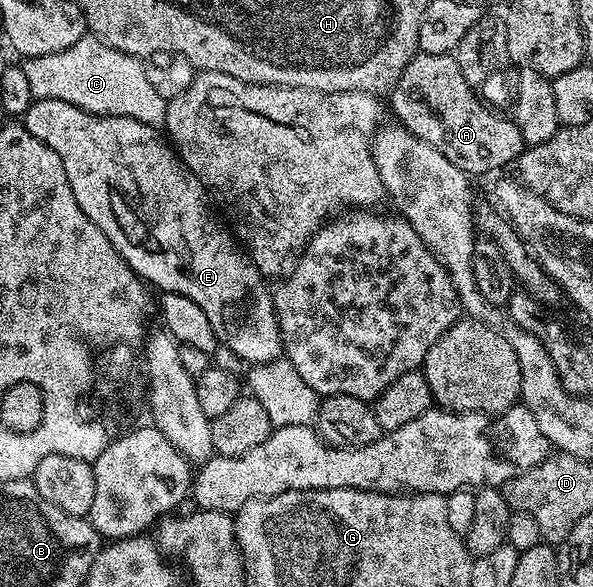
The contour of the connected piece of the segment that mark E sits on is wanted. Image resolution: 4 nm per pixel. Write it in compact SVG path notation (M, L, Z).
M43 98L37 99L36 104L28 108L28 112L24 115L24 125L28 132L32 132L32 136L36 136L36 140L48 144L48 148L52 148L56 156L60 156L64 164L64 172L68 172L68 184L76 196L76 204L80 204L84 216L88 216L88 220L92 220L92 224L96 224L96 228L100 228L100 232L104 232L104 236L112 240L116 252L124 256L126 263L138 273L138 277L143 282L149 284L155 291L158 289L158 292L162 294L179 294L188 296L188 300L196 300L196 308L200 308L208 316L209 322L212 323L212 332L216 332L219 343L232 348L236 356L242 358L244 363L275 362L277 358L283 357L282 333L278 327L278 317L274 311L274 296L267 279L263 278L256 264L236 241L233 233L223 225L219 215L210 214L212 202L206 193L206 186L182 163L174 147L168 144L167 139L155 127L144 124L140 120L121 118L111 114L89 114L84 108L76 108L76 104L64 104L60 100L44 100Z

